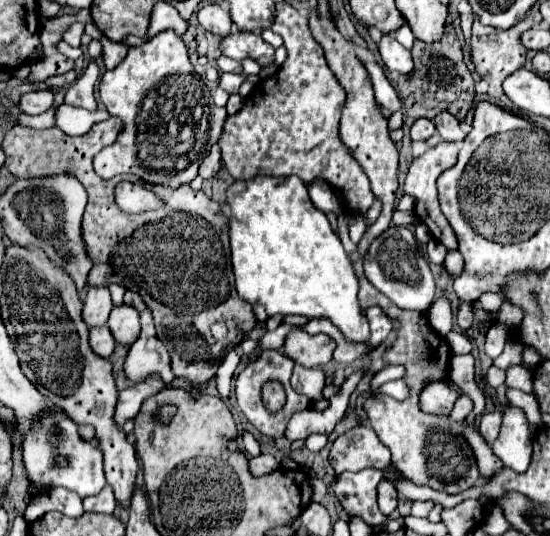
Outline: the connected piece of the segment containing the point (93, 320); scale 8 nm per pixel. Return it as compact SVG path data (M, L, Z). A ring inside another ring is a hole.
M89 288L83 302L83 322L87 328L105 326L111 312L111 294L107 288Z

